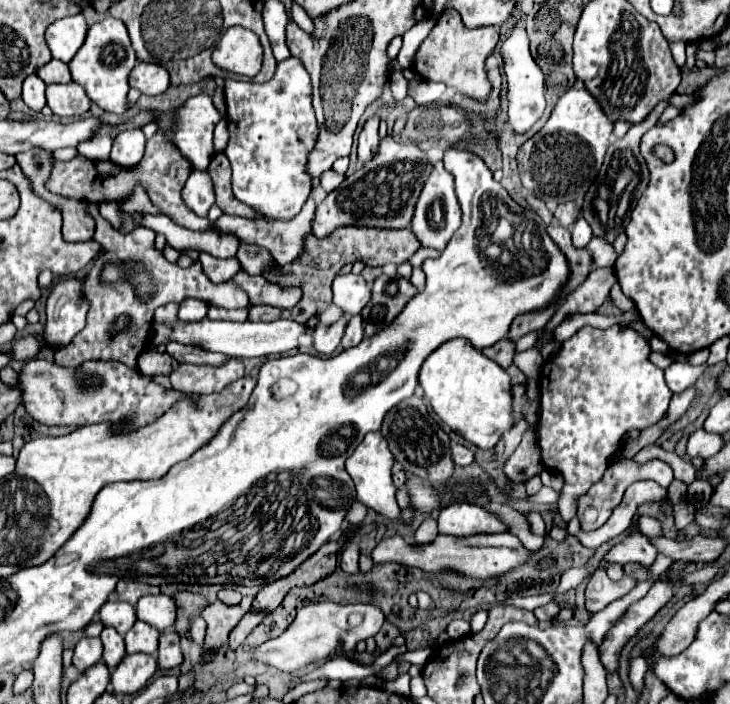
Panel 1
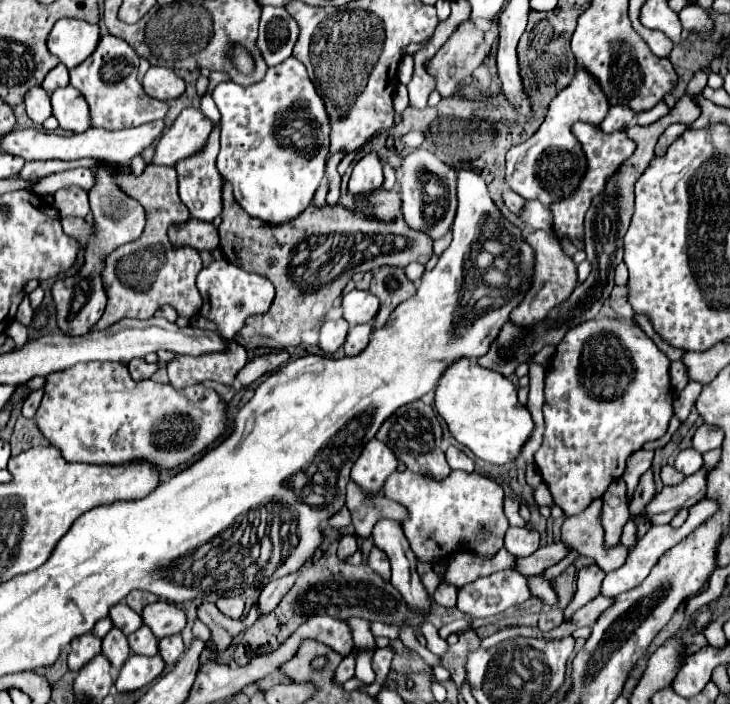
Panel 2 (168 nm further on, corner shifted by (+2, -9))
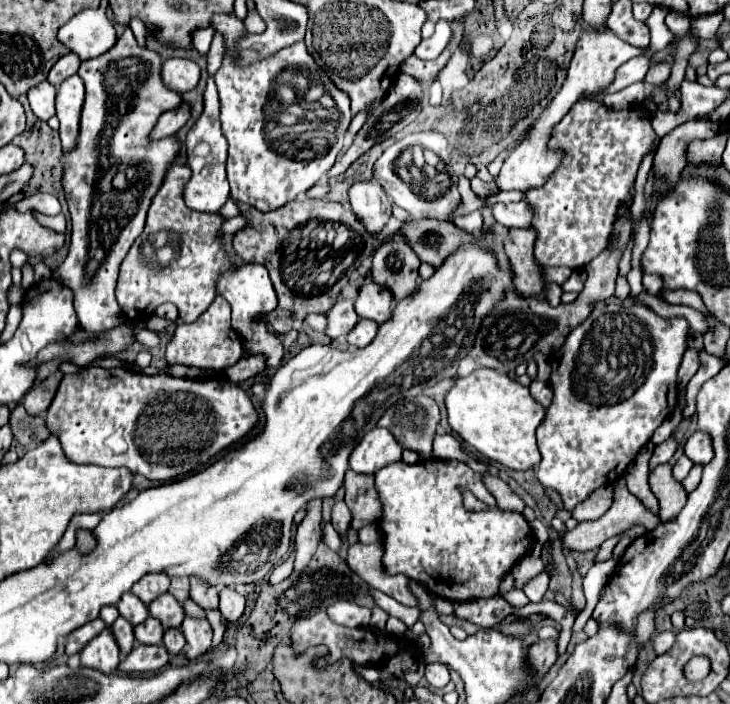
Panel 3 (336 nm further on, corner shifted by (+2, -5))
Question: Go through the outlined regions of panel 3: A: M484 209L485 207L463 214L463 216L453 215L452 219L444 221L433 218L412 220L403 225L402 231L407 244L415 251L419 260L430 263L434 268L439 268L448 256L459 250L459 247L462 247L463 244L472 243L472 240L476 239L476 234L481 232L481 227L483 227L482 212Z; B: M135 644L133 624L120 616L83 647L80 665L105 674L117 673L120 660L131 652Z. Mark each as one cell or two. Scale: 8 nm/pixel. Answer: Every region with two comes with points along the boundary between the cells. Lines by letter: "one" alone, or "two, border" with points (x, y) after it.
A: two, border (452, 219), (451, 221), (456, 226), (475, 234)
B: two, border (110, 626), (111, 634), (119, 647), (119, 656), (121, 658)

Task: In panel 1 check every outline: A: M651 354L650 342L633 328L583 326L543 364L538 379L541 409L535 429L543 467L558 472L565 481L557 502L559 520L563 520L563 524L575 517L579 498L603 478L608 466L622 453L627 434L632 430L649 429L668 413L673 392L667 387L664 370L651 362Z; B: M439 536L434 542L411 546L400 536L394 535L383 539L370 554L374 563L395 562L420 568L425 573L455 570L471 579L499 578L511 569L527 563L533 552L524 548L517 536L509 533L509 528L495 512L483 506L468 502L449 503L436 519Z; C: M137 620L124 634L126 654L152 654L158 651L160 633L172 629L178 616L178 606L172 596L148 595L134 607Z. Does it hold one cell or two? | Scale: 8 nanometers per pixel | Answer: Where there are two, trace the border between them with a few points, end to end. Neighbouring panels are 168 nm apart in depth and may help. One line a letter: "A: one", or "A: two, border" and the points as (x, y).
A: one
B: two, border (508, 533), (474, 534), (467, 537), (439, 535)
C: two, border (137, 619), (149, 623), (159, 633)

